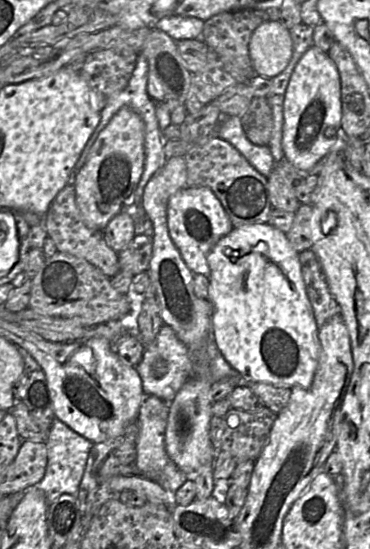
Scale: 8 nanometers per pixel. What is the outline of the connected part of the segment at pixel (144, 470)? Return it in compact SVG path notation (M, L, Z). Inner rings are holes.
M144 393L137 417L136 467L140 475L158 483L166 491L176 492L188 480L188 475L173 463L165 449L168 414L168 403L155 395Z

